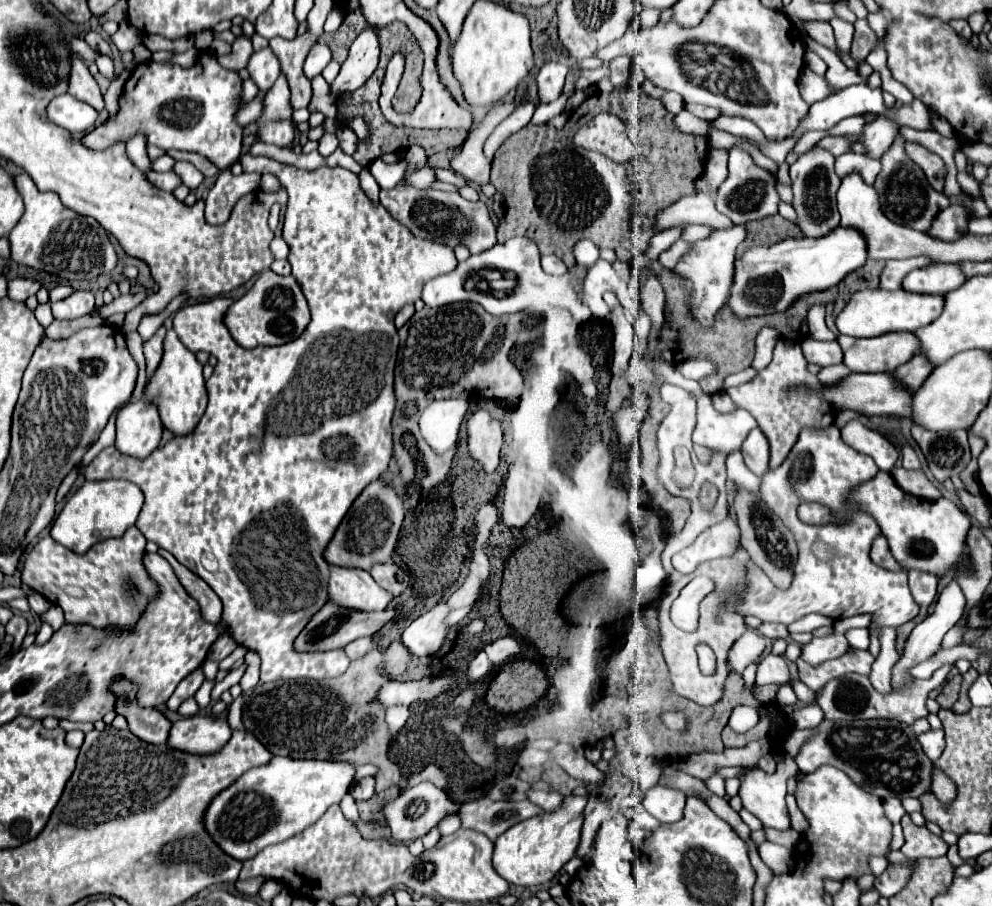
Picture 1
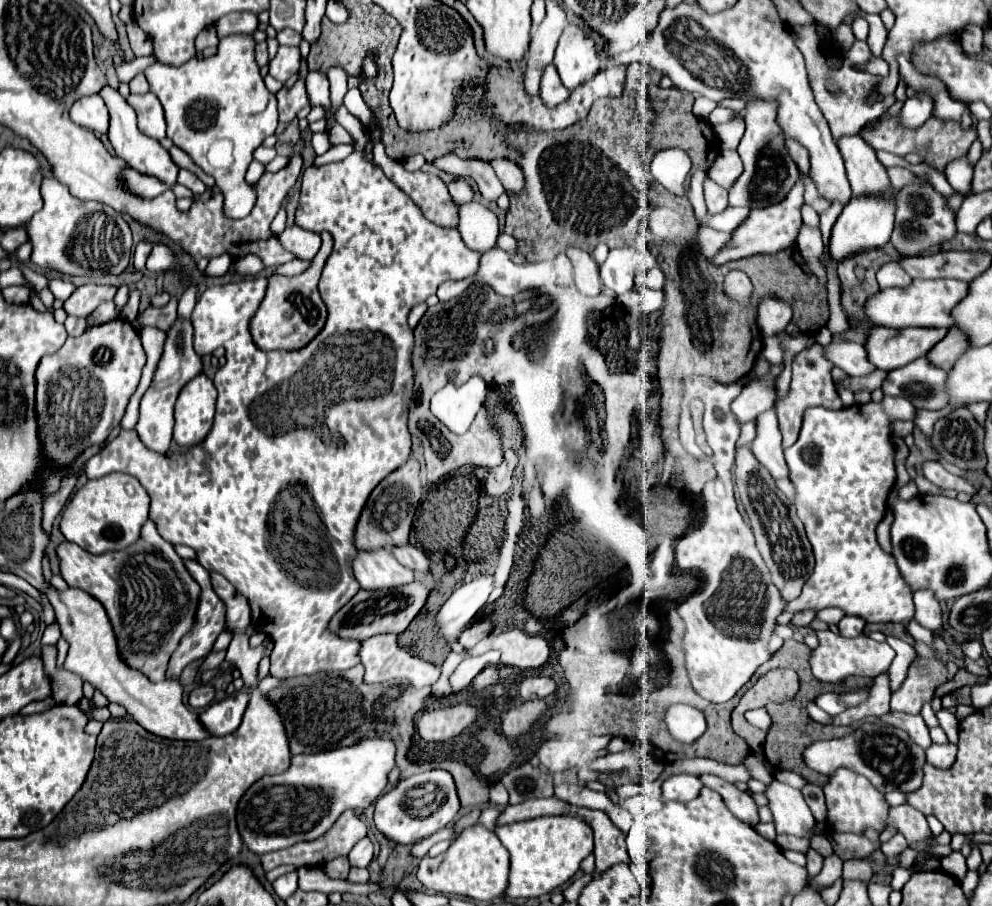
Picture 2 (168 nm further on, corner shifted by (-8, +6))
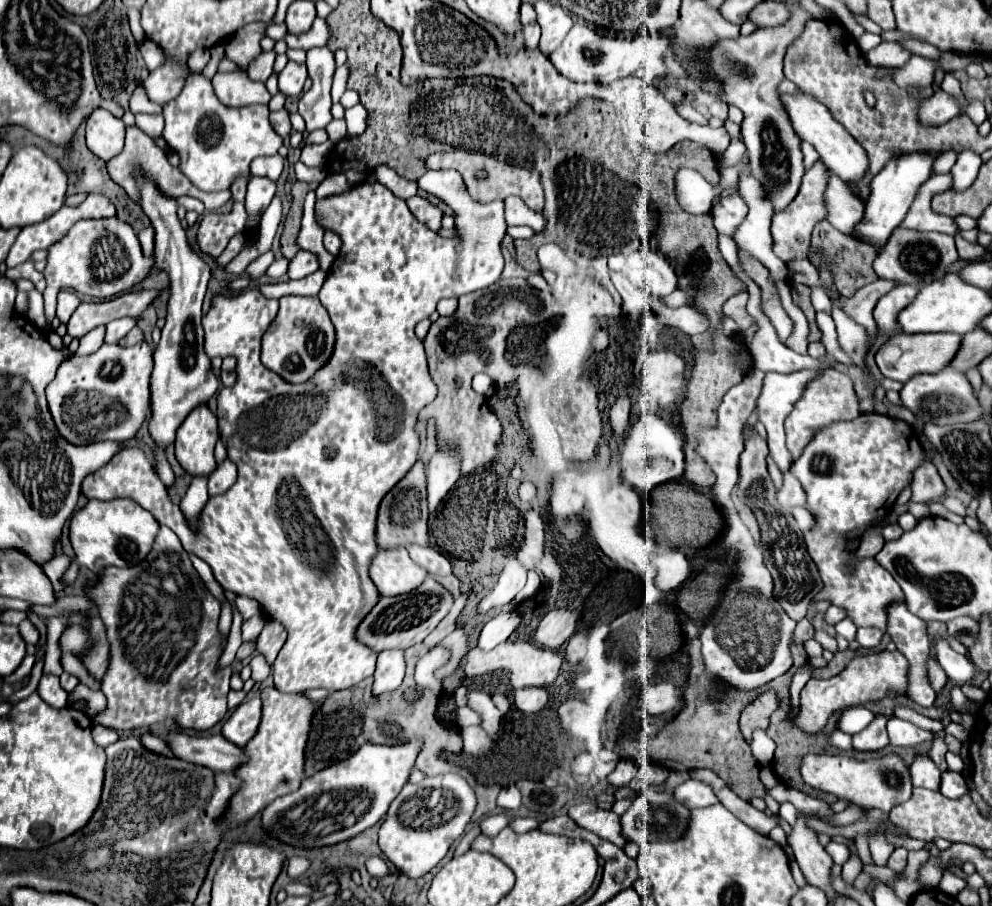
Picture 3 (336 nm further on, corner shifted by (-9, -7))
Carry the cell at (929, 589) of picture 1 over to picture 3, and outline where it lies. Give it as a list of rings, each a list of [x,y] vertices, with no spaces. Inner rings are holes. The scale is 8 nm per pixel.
[[[938,635],[934,637],[934,651],[936,651],[938,663],[944,667],[944,671],[948,673],[948,677],[950,677],[952,683],[964,685],[964,683],[968,683],[968,681],[972,679],[972,675],[974,675],[972,663],[970,663],[964,655],[956,653],[956,651],[954,651],[942,637],[938,637]]]

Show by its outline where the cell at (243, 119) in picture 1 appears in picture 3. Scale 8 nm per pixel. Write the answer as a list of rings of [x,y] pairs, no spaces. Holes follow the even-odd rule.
[[[280,109],[276,113],[270,113],[270,123],[274,127],[274,131],[280,135],[280,137],[290,137],[292,133],[292,123],[290,123],[290,113],[288,109]]]

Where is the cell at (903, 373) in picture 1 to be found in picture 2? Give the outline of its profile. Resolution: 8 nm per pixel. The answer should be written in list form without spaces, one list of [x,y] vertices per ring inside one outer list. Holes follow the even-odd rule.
[[[953,326],[949,330],[949,334],[927,354],[929,362],[933,362],[935,366],[943,368],[943,370],[951,370],[957,362],[957,358],[969,348],[969,342],[967,342],[967,336],[957,328]]]

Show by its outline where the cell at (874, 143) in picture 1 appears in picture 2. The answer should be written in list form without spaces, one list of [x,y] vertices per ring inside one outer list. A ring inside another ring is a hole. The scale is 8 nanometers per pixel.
[[[917,92],[913,98],[907,98],[901,110],[901,122],[909,128],[921,126],[925,120],[933,116],[933,98],[927,92]]]

